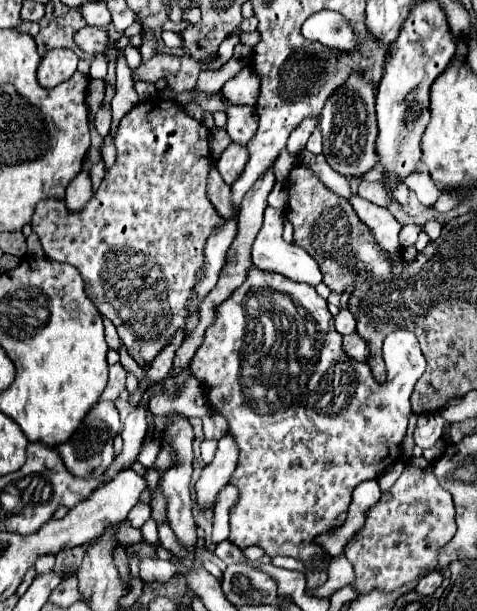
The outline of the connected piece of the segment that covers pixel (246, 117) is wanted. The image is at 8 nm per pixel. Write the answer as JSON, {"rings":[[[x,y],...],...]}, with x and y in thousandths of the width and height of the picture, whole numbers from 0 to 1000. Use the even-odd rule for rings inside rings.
{"rings":[[[472,164],[472,170],[476,170],[476,216],[480,216],[480,223],[488,226],[488,232],[497,232],[497,236],[505,236],[505,239],[518,239],[522,236],[522,229],[535,223],[535,216],[539,216],[539,183],[535,183],[535,177],[488,177],[488,170],[480,170],[476,164]]]}

